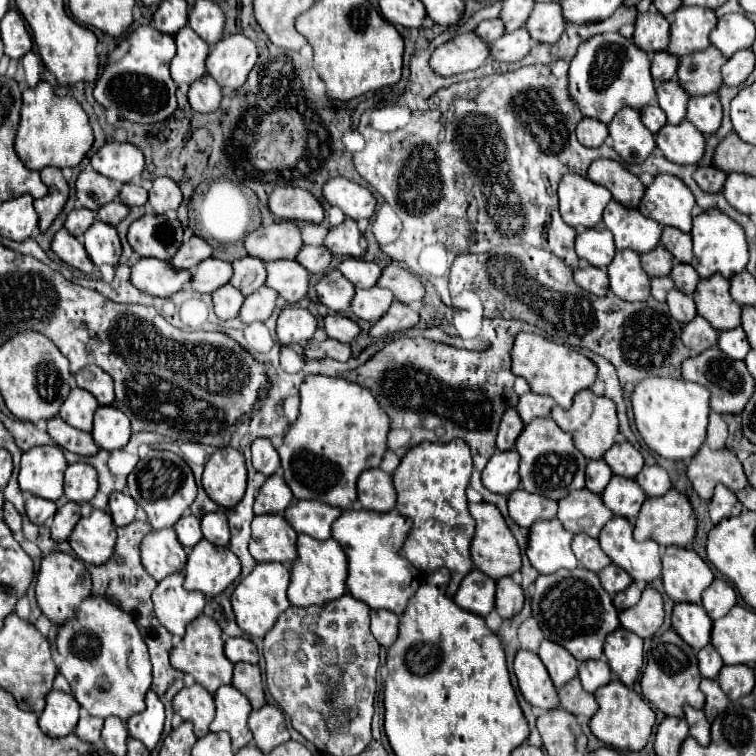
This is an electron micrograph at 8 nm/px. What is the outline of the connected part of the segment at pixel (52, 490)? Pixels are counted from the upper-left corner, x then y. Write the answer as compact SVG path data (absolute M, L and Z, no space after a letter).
M42 445L22 455L18 483L22 491L56 501L64 495L64 471L68 463L56 445Z

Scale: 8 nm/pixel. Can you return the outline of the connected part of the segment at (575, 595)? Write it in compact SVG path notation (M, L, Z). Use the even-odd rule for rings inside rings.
M560 569L550 575L538 575L532 595L534 617L538 619L544 637L568 649L578 661L600 659L604 637L616 629L616 609L612 597L602 589L598 575L588 569Z

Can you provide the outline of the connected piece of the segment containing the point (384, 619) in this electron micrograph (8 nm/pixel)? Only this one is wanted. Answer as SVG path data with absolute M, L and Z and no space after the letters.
M372 611L372 635L382 647L390 647L398 637L398 615L388 611Z

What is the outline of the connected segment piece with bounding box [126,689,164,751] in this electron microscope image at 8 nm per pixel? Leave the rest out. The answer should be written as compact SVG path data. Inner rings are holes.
M150 689L146 693L146 709L130 717L130 721L126 721L126 727L134 739L140 739L148 747L148 751L152 751L160 741L162 725L164 725L164 705L158 699L158 695Z

